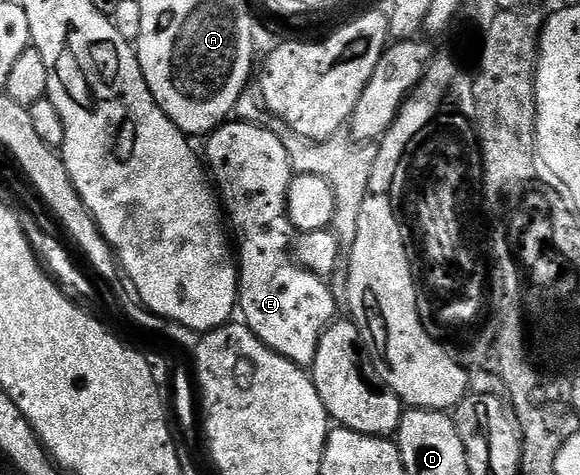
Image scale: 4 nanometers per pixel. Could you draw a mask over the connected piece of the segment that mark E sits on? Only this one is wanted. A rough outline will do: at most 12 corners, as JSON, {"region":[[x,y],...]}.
{"region":[[223,123],[204,163],[236,240],[238,307],[313,368],[339,311],[291,250],[296,172],[268,128]]}

